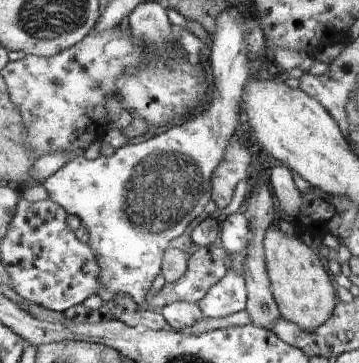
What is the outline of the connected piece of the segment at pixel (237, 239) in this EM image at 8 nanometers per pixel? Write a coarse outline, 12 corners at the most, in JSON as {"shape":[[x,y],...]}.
{"shape":[[245,212],[221,218],[219,242],[229,253],[248,248],[251,227]]}

